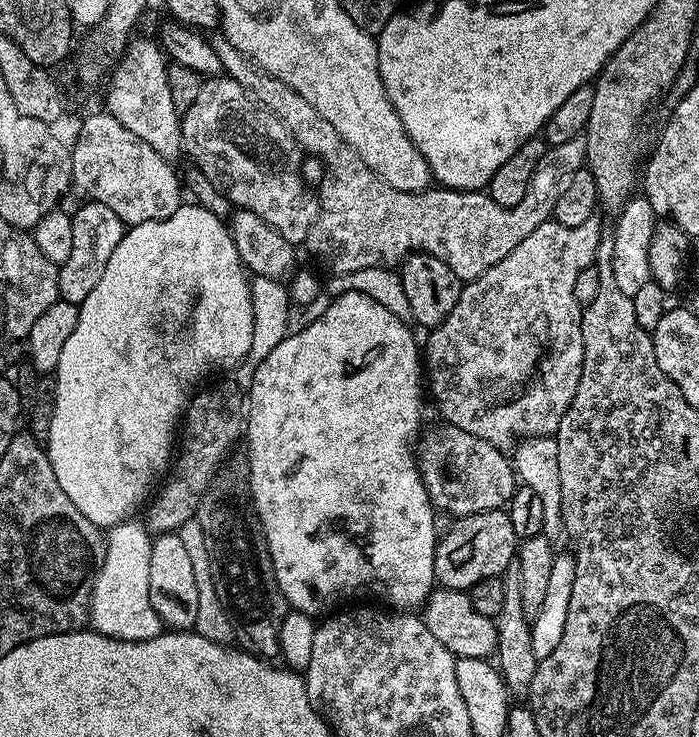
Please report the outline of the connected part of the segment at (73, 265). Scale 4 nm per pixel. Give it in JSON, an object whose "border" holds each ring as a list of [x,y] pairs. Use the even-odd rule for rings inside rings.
{"border":[[[84,202],[77,212],[71,213],[72,238],[70,256],[64,264],[59,265],[56,277],[58,278],[59,299],[79,304],[88,297],[90,290],[98,286],[98,278],[102,278],[102,270],[106,270],[106,262],[110,262],[110,254],[114,254],[114,246],[122,242],[126,225],[124,221],[110,210],[110,206],[95,202]]]}

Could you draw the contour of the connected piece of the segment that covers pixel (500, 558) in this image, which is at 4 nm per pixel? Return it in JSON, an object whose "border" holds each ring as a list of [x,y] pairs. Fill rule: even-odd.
{"border":[[[495,508],[459,517],[450,534],[439,537],[436,545],[436,584],[446,588],[467,590],[482,578],[500,576],[517,559],[518,537],[507,511]]]}

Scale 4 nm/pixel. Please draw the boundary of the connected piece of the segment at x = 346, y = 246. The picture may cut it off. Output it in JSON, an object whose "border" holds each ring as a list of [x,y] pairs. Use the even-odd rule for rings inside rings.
{"border":[[[223,38],[217,39],[214,47],[218,54],[218,62],[223,75],[229,76],[231,80],[236,80],[253,101],[265,104],[278,119],[284,123],[284,128],[305,148],[309,157],[320,161],[322,165],[322,175],[318,181],[320,196],[318,195],[318,211],[316,220],[312,222],[312,227],[308,230],[306,248],[309,248],[316,256],[328,260],[328,264],[336,274],[345,272],[357,272],[367,268],[383,268],[385,266],[396,266],[408,259],[409,256],[425,252],[450,266],[454,274],[462,282],[477,280],[486,270],[490,270],[506,254],[514,250],[522,239],[532,234],[538,226],[551,219],[554,205],[558,202],[559,196],[567,189],[568,183],[574,178],[574,174],[585,165],[586,145],[583,139],[577,138],[568,142],[551,145],[534,170],[534,177],[530,180],[529,189],[518,206],[506,207],[498,206],[483,191],[478,192],[457,192],[451,188],[443,186],[429,186],[418,192],[407,192],[398,190],[390,186],[358,154],[345,140],[318,114],[316,110],[304,98],[286,82],[274,78],[269,72],[262,68],[257,68],[247,56],[230,46],[230,42]]]}

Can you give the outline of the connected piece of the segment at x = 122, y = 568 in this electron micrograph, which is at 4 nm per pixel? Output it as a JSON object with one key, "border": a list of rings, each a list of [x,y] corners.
{"border":[[[143,523],[116,525],[106,536],[106,554],[92,591],[90,624],[115,640],[149,640],[161,635],[162,625],[150,606],[150,554],[153,537]]]}

